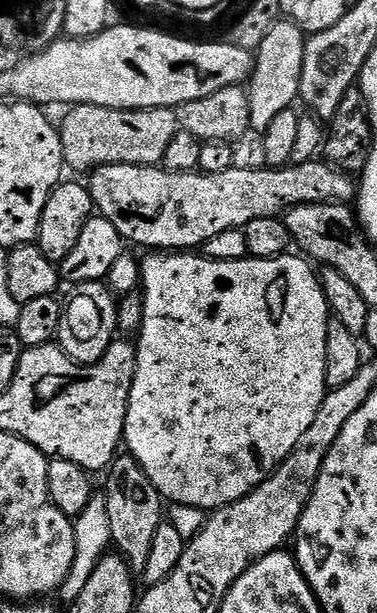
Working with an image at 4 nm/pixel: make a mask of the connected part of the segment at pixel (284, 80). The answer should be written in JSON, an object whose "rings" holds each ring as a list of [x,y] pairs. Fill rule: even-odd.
{"rings":[[[279,19],[277,24],[264,34],[264,42],[256,50],[254,71],[248,81],[248,110],[250,111],[250,132],[261,134],[269,124],[284,114],[284,110],[294,108],[299,99],[300,74],[304,70],[304,50],[307,37],[292,20]]]}

